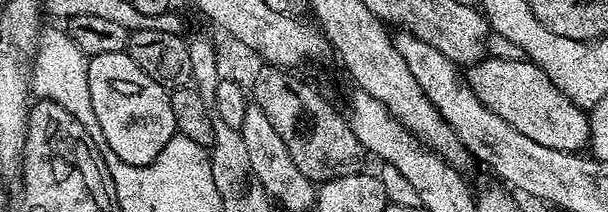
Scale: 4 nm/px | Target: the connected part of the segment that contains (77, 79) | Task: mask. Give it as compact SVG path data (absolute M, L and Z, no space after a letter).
M44 28L37 38L35 56L29 65L30 92L36 98L65 107L69 115L80 119L93 118L93 99L89 99L88 60L87 54L77 47L77 43L73 43L73 39L62 28Z

